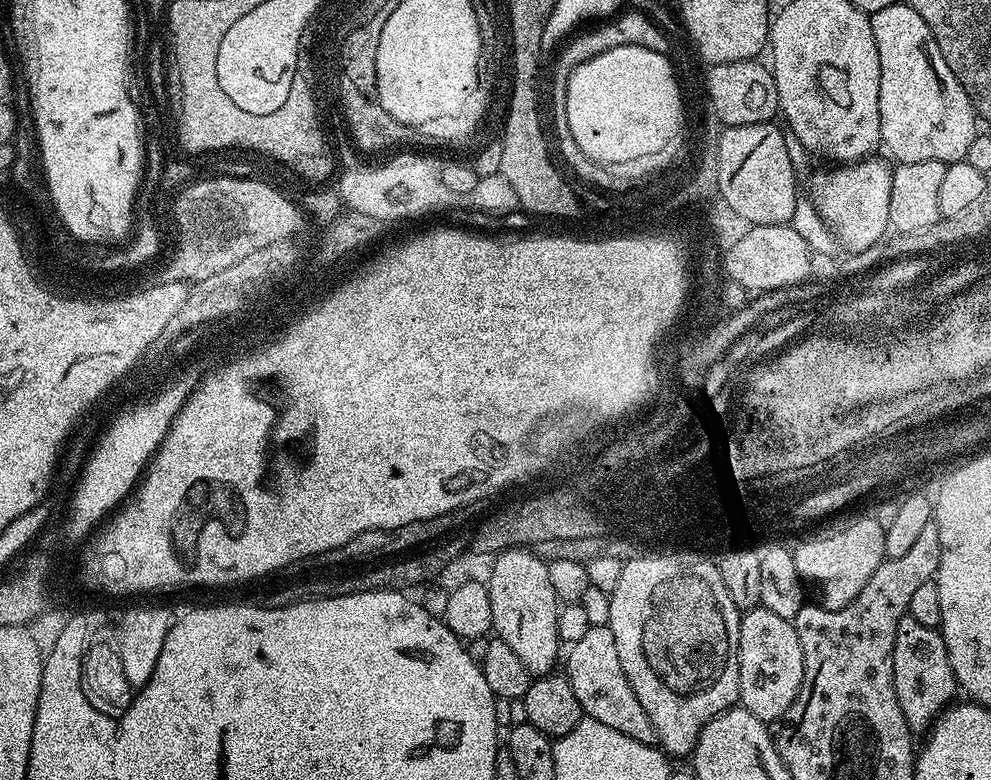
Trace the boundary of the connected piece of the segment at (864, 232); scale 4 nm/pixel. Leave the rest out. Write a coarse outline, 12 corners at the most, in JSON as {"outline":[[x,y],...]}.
{"outline":[[893,165],[812,176],[810,203],[845,249],[883,237]]}

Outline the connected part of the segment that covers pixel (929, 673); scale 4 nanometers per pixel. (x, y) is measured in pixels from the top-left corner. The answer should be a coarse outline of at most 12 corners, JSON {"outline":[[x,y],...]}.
{"outline":[[905,615],[894,690],[913,733],[957,699],[939,631]]}

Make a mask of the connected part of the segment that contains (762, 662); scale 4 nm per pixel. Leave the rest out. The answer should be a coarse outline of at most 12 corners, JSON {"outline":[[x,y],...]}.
{"outline":[[740,617],[739,707],[779,721],[804,677],[795,623]]}

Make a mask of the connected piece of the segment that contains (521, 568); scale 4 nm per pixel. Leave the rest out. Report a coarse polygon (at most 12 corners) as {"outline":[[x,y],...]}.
{"outline":[[521,546],[491,561],[495,635],[532,678],[562,643],[548,564]]}

